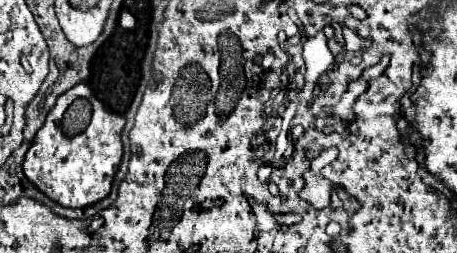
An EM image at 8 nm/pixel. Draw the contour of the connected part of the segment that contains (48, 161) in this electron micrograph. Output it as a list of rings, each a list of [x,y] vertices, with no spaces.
[[[80,92],[78,96],[60,96],[58,104],[48,112],[44,126],[34,136],[34,142],[24,158],[24,174],[30,182],[34,182],[48,198],[56,200],[68,208],[82,208],[90,206],[110,194],[114,174],[122,162],[122,128],[126,118],[122,112],[110,112],[110,108],[102,108],[102,100],[96,100],[96,108],[92,112],[92,120],[88,128],[76,136],[66,136],[62,132],[62,116],[66,108],[76,100],[84,98]]]

